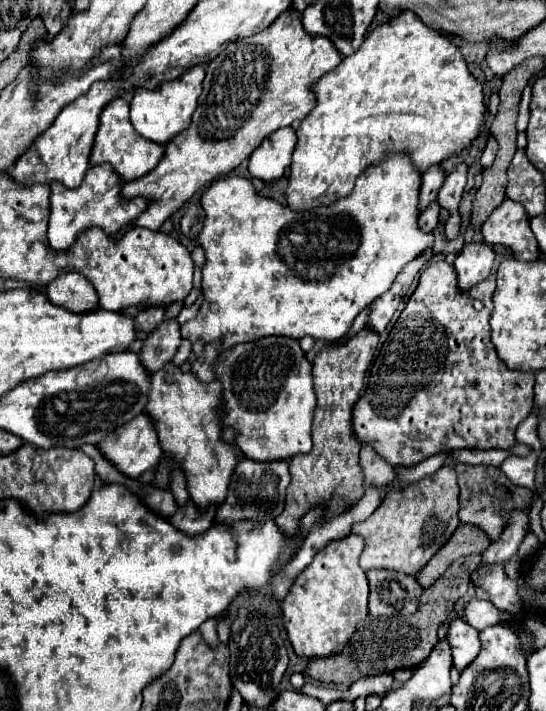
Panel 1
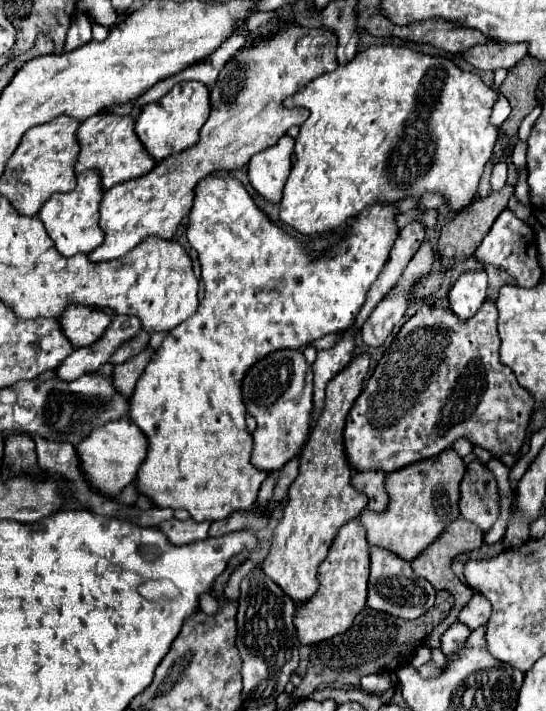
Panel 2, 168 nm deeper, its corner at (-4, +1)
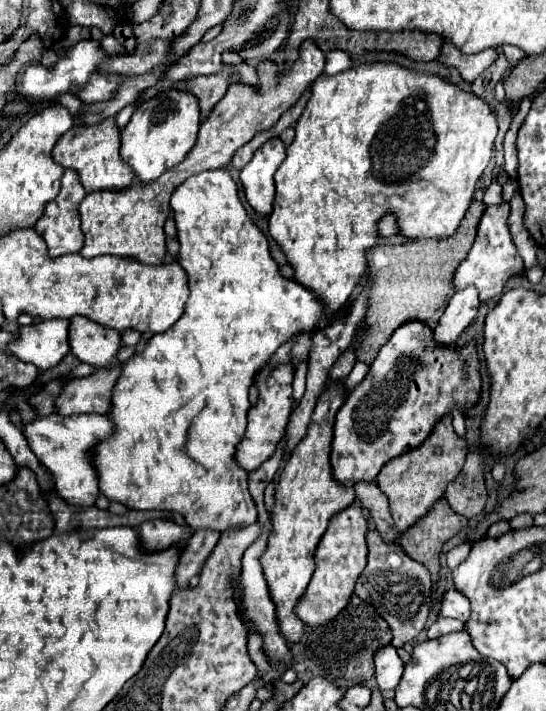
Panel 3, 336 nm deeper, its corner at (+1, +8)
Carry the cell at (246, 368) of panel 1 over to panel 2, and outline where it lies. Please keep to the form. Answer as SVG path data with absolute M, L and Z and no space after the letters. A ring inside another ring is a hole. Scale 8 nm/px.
M278 349L256 361L242 381L242 401L246 411L256 419L258 427L252 433L252 465L262 471L278 471L288 461L300 455L312 421L312 367L298 349Z

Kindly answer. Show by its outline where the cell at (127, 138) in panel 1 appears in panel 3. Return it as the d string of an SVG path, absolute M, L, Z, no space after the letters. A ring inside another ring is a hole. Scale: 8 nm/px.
M107 118L97 126L69 130L65 136L61 136L53 146L53 160L63 168L75 170L87 192L125 190L133 182L133 172L129 170L129 166L121 162L117 146L119 146L119 128L115 126L115 118Z

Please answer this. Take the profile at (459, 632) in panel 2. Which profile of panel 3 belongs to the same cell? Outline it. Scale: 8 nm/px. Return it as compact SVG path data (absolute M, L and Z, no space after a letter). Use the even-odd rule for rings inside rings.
M439 616L439 618L429 626L427 638L439 638L439 636L445 636L445 634L451 634L451 632L459 632L459 630L463 630L463 622L461 622L461 620Z

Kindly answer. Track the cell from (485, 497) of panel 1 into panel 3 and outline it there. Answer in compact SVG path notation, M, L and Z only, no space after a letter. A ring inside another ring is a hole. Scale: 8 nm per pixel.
M479 450L467 454L467 462L459 476L447 484L445 500L455 514L465 518L477 518L485 510L487 488L485 488L485 462Z

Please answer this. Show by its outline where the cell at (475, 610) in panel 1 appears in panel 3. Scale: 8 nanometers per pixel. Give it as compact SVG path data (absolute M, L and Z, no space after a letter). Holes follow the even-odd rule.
M447 590L443 594L439 614L445 618L457 618L461 622L467 622L469 620L469 600L457 590Z

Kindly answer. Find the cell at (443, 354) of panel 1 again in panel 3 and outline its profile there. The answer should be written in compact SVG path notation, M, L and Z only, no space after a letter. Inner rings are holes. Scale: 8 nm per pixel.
M409 322L409 326L401 326L401 330L395 330L395 334L389 338L389 342L379 350L375 362L369 368L369 374L365 376L365 380L349 394L349 398L343 402L341 410L337 412L337 420L335 420L335 434L333 434L333 450L331 450L331 468L333 468L333 478L341 484L355 484L355 482L373 482L379 474L379 470L395 456L405 454L407 450L417 448L433 430L433 424L437 424L437 418L441 418L445 412L453 412L455 408L459 410L471 410L479 398L479 390L481 390L481 376L479 376L479 354L477 354L477 346L475 344L467 344L465 348L457 350L457 348L439 348L433 342L433 330L429 326L425 326L423 322Z

